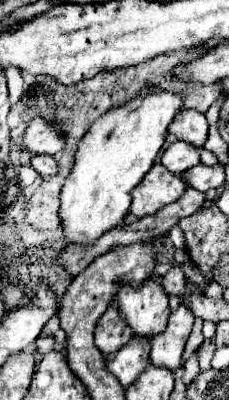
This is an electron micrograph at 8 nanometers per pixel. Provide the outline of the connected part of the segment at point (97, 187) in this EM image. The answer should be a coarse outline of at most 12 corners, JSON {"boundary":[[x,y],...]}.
{"boundary":[[159,87],[79,141],[59,223],[87,245],[123,223],[181,97]]}

